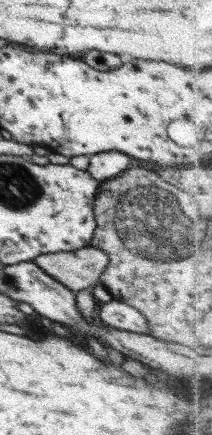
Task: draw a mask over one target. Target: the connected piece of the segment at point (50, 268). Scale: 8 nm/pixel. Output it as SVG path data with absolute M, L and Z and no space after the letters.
M93 247L72 252L40 255L33 260L46 274L61 282L74 293L94 287L108 266L108 253Z

